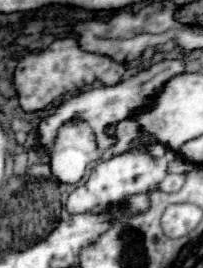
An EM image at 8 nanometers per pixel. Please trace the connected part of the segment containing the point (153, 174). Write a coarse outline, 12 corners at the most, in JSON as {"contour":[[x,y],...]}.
{"contour":[[139,150],[99,162],[67,198],[71,214],[151,192],[171,150]]}

